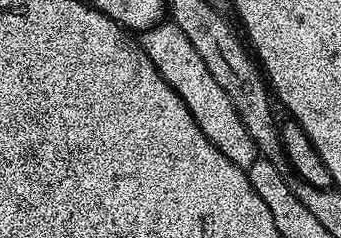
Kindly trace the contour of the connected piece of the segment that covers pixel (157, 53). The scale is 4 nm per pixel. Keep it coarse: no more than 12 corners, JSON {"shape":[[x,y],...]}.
{"shape":[[174,22],[138,42],[222,157],[258,158],[234,101]]}

